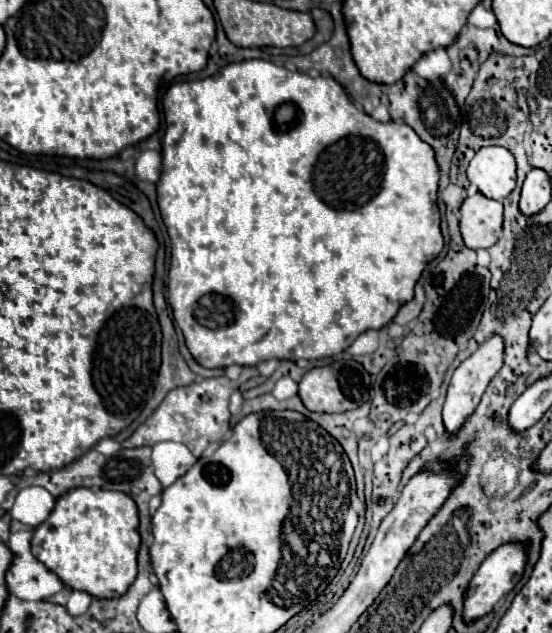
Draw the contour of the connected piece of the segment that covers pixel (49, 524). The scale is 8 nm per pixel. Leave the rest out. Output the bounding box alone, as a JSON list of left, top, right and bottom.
[31,488,141,598]

